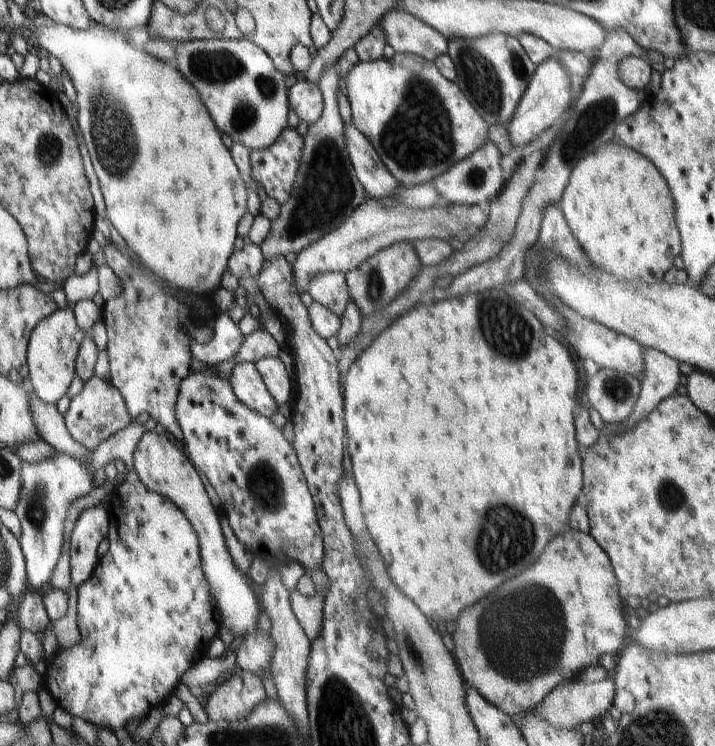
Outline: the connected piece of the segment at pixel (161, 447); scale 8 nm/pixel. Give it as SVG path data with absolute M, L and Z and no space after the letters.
M146 431L136 445L134 451L134 469L140 482L150 490L166 496L170 502L174 502L182 511L182 514L190 520L198 544L200 544L200 556L202 556L202 570L206 576L206 582L210 584L210 592L214 596L216 608L220 612L221 625L232 630L232 636L240 640L240 646L236 648L236 662L240 668L262 678L270 674L270 662L275 652L274 640L268 632L262 632L258 628L258 614L260 614L260 602L258 594L254 592L254 586L248 574L242 574L234 562L230 552L224 544L224 534L220 528L219 510L215 509L206 493L204 484L196 467L188 462L188 458L172 443L170 435L158 434L155 431Z

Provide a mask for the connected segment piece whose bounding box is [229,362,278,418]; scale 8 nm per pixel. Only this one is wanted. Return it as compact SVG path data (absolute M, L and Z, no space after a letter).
M251 362L236 364L229 378L236 398L250 410L270 418L278 411L278 404L272 400L260 373Z

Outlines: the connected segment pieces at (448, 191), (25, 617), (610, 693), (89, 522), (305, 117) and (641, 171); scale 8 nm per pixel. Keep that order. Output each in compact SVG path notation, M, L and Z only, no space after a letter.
M488 139L486 144L476 150L474 154L470 154L468 158L456 162L441 176L436 176L431 181L432 186L436 188L436 192L444 198L448 205L487 206L490 197L496 198L506 183L502 177L502 168L500 167L501 156L503 154Z
M27 588L17 601L16 618L20 620L20 628L34 634L44 632L51 620L48 618L43 604L42 591Z
M611 674L606 680L600 680L600 682L594 682L594 684L585 684L578 679L570 680L570 682L564 684L558 684L558 688L554 688L552 692L546 696L544 700L535 709L530 710L530 712L536 711L536 714L540 718L544 718L546 722L550 722L552 726L557 726L558 728L574 729L581 723L593 720L606 712L613 705L613 698L615 697L616 686L614 686L614 677Z
M96 506L80 511L70 541L72 578L84 579L98 564L97 548L107 537L110 526L108 508Z
M301 77L288 89L288 104L294 114L308 125L320 120L324 112L324 100L318 84Z
M610 141L600 144L594 152L586 153L572 169L558 205L572 236L586 252L586 258L590 258L590 262L597 269L618 278L660 284L665 280L666 272L674 267L674 258L682 253L680 232L674 218L674 200L666 184L666 178L646 156L638 154L628 146Z

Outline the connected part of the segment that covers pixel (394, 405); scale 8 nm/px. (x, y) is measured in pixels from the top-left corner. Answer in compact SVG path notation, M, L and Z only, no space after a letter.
M501 287L480 294L464 294L462 298L446 298L442 302L420 302L414 310L392 322L392 326L358 356L344 375L343 387L348 452L366 530L384 560L390 580L420 608L426 618L437 623L455 621L464 608L474 606L504 580L526 570L552 538L566 531L564 526L569 526L570 510L576 505L583 487L581 447L574 428L578 370L570 352L546 332L530 310L510 298Z

